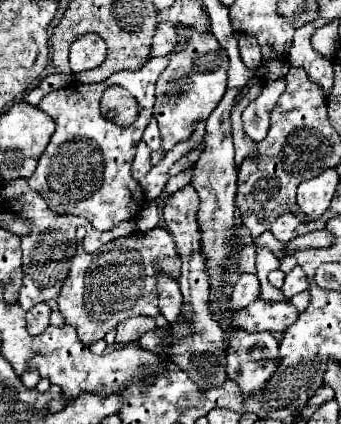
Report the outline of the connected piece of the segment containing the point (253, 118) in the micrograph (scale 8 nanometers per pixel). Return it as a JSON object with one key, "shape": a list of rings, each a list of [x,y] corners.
{"shape":[[[276,79],[276,81],[266,81],[262,93],[258,95],[256,101],[252,101],[244,113],[242,113],[242,125],[248,137],[252,137],[254,141],[262,141],[268,133],[270,127],[270,113],[274,109],[274,105],[280,99],[280,93],[284,91],[286,81],[284,79]]]}

